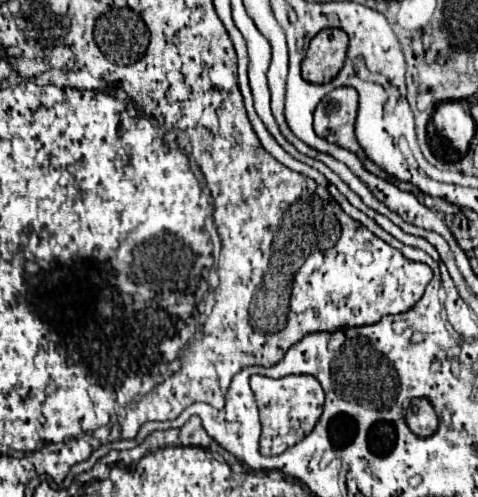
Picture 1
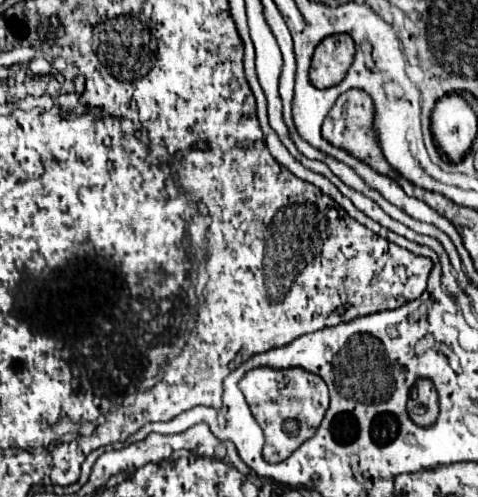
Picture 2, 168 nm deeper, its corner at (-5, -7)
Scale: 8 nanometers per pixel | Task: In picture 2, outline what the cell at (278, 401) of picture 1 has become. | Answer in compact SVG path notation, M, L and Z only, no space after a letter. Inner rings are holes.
M255 367L243 375L239 381L239 389L243 391L253 417L261 425L265 433L265 461L269 463L279 463L285 461L301 443L301 437L289 437L281 425L285 419L296 419L299 424L299 433L303 435L305 441L311 439L329 407L329 393L325 381L301 367L289 367L289 369L273 369L273 367ZM307 405L307 409L305 409ZM307 435L307 437L306 437Z

